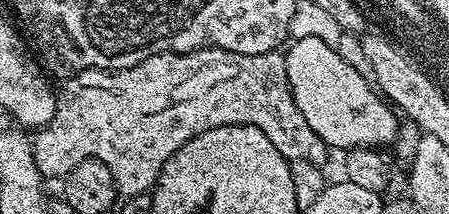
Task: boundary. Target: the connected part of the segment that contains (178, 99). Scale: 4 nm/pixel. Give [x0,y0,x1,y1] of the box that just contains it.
[32,47,329,196]

